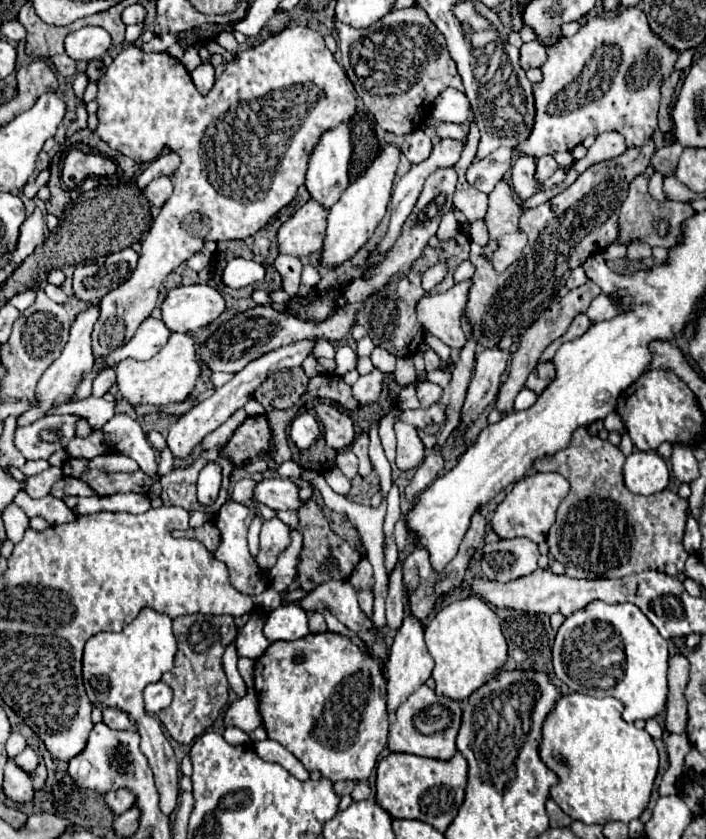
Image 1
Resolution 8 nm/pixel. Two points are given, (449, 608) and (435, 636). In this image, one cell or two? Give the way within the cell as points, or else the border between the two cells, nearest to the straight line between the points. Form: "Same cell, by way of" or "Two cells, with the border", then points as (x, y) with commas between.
Same cell, by way of (446, 623)

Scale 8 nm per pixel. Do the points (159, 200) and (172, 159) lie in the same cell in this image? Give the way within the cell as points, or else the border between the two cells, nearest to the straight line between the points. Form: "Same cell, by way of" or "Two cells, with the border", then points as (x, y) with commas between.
Two cells, with the border (143, 190), (154, 179), (157, 179), (158, 177), (168, 176), (169, 178), (171, 178)

